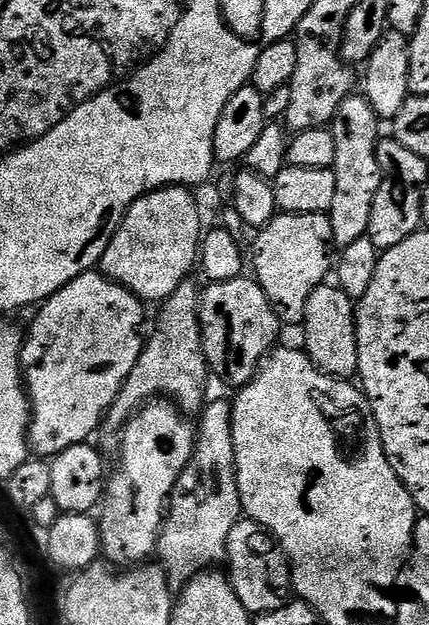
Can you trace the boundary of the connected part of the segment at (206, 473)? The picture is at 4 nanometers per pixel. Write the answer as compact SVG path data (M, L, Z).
M223 399L213 401L200 416L202 419L197 429L195 454L171 494L159 538L157 557L167 575L167 582L175 591L182 590L198 573L214 570L222 561L224 564L228 560L235 526L239 524L243 513L235 474L232 404Z

